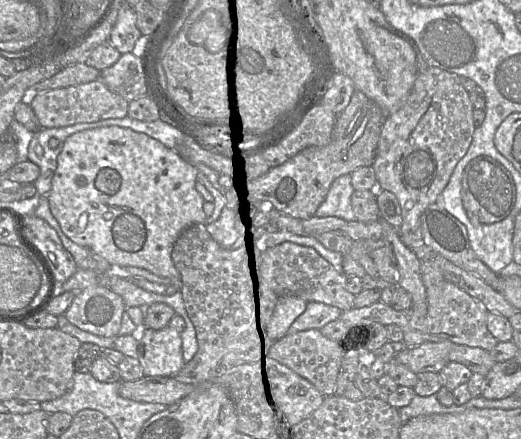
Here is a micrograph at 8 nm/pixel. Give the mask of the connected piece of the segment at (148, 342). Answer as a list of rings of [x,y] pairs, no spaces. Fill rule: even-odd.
[[[169,326],[160,330],[137,328],[132,336],[139,342],[138,360],[145,376],[174,377],[185,365],[181,335],[176,329]]]

